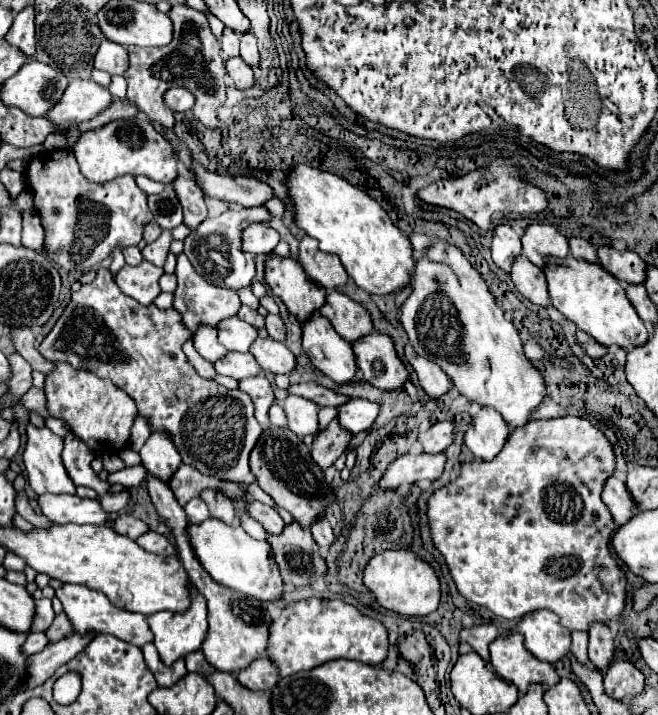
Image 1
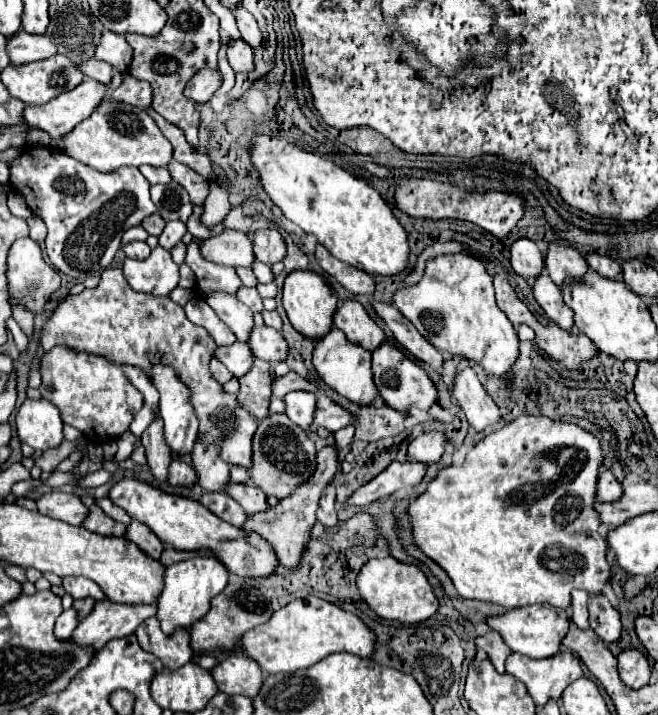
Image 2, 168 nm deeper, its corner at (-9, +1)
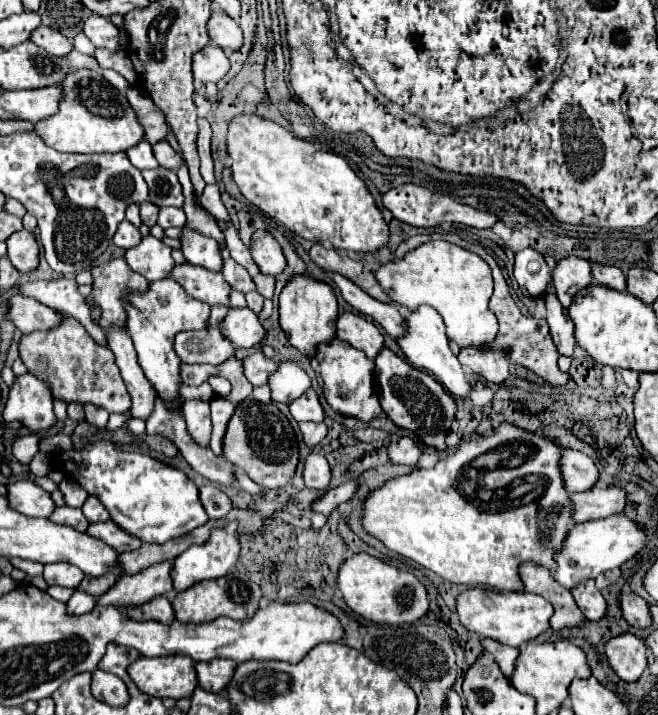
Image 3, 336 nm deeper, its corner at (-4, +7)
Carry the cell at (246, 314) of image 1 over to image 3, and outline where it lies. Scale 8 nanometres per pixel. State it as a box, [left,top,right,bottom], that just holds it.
[222,259,256,293]

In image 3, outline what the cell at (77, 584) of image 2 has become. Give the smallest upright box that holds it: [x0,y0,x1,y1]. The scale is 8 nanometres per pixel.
[44,563,84,589]

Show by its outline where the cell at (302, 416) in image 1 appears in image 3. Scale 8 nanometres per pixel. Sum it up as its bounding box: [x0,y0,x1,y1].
[268,363,310,405]

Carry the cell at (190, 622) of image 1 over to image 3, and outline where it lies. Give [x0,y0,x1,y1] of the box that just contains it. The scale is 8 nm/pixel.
[170,523,240,593]

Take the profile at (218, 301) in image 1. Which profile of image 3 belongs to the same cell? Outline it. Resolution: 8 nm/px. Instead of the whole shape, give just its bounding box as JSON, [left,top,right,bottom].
[180,229,222,271]

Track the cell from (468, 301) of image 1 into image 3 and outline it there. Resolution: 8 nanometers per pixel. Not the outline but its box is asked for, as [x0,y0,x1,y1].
[376,241,498,349]

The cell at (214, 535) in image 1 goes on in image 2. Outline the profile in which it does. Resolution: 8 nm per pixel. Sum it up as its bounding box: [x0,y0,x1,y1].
[109,477,277,577]

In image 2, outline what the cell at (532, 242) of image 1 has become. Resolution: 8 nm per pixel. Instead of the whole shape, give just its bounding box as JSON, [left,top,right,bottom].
[545,243,589,287]

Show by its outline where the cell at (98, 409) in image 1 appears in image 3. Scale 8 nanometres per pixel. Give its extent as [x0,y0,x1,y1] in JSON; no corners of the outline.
[20,317,132,413]

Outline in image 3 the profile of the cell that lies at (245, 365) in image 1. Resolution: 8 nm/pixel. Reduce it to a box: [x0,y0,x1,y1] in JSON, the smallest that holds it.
[174,329,236,365]

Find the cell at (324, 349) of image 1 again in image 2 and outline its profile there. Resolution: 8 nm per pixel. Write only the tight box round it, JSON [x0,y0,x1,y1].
[313,329,377,405]

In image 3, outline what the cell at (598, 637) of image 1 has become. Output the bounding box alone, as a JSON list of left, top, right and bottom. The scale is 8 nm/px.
[572,581,608,621]

